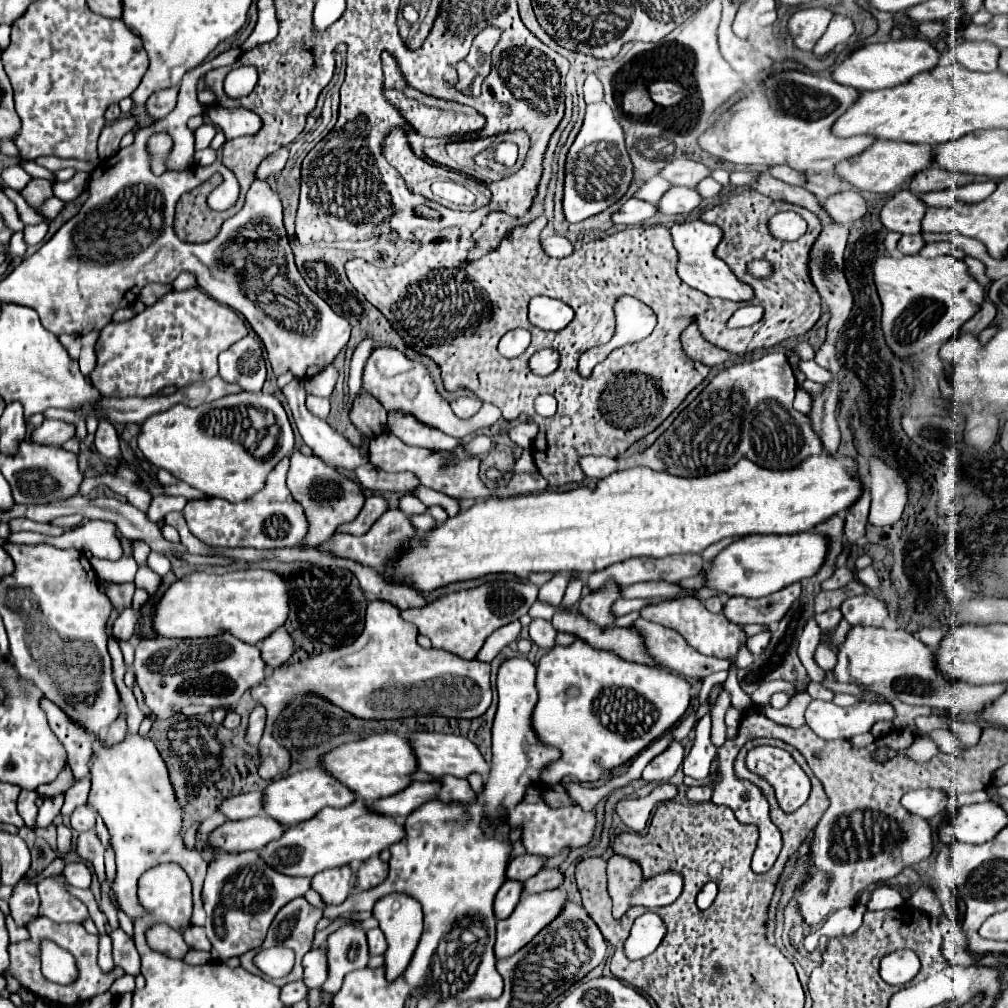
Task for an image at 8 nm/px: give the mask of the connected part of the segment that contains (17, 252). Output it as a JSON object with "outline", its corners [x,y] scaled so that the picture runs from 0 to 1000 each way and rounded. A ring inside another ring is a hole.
{"outline":[[[12,235],[12,237],[10,237],[10,253],[12,253],[12,255],[24,257],[26,247],[28,247],[28,243],[24,241],[24,235]]]}

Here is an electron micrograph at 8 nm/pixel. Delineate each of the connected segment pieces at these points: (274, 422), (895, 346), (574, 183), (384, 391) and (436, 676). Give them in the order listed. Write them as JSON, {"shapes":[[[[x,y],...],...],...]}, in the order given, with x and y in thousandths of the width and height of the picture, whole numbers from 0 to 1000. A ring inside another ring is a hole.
{"shapes":[[[[244,388],[202,400],[192,406],[185,402],[173,402],[169,408],[153,410],[139,422],[137,432],[137,445],[153,463],[169,467],[175,475],[202,487],[206,493],[218,493],[230,499],[256,489],[262,483],[264,471],[280,453],[290,449],[290,443],[292,432],[280,400],[272,392],[256,392]]],[[[913,253],[871,255],[867,261],[867,281],[875,299],[875,330],[879,342],[893,356],[915,350],[927,340],[942,338],[970,311],[978,297],[976,285],[960,271],[958,261],[942,253],[927,257]]],[[[599,100],[581,106],[577,130],[565,146],[562,158],[562,186],[560,186],[560,211],[565,221],[575,221],[587,213],[601,209],[605,203],[615,199],[629,174],[629,164],[621,152],[619,130],[611,120],[609,110]]],[[[375,344],[369,348],[369,352],[361,364],[359,384],[369,394],[373,394],[385,410],[397,408],[397,410],[409,412],[417,420],[421,420],[429,426],[435,426],[442,432],[454,434],[454,436],[458,436],[458,434],[462,434],[462,432],[466,432],[478,424],[488,424],[496,416],[496,406],[486,400],[479,400],[477,406],[468,416],[452,414],[450,408],[446,406],[444,398],[433,390],[433,384],[425,372],[423,364],[407,358],[403,352],[399,352],[397,348],[393,348],[389,344]]],[[[369,594],[363,606],[361,628],[351,640],[323,646],[300,656],[284,658],[270,666],[270,670],[250,682],[250,693],[264,701],[266,715],[256,747],[262,751],[256,767],[270,775],[282,769],[290,757],[288,747],[270,731],[270,721],[276,709],[294,693],[294,689],[313,689],[355,713],[399,713],[413,709],[440,709],[452,713],[470,713],[482,707],[488,697],[486,658],[458,656],[448,648],[435,644],[421,644],[413,638],[415,624],[399,616],[397,604],[385,596]]]]}

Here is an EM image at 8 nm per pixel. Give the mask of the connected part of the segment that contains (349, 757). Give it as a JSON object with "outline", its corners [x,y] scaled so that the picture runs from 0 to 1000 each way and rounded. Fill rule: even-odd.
{"outline":[[[379,727],[359,735],[337,739],[319,753],[319,761],[323,765],[327,765],[335,775],[339,775],[345,783],[349,783],[357,793],[365,797],[403,783],[415,763],[413,757],[415,755],[411,751],[407,733],[397,727]]]}

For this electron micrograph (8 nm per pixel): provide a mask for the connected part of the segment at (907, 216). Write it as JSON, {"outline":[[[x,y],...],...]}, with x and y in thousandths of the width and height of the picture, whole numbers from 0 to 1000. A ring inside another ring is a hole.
{"outline":[[[901,188],[891,189],[877,205],[875,205],[875,221],[883,229],[891,229],[895,233],[913,231],[913,219],[919,211],[917,201],[905,193]]]}

